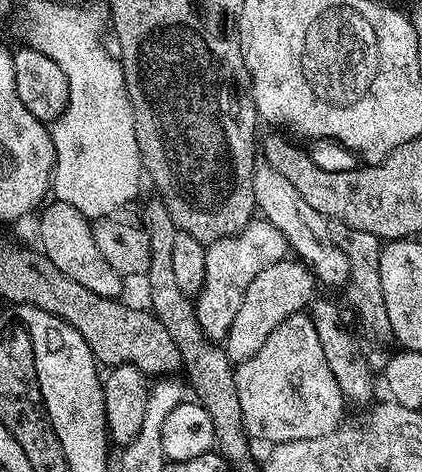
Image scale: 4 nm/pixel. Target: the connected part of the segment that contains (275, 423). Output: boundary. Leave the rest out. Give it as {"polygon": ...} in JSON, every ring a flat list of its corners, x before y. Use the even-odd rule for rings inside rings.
{"polygon":[[311,314,286,317,266,337,266,345,250,361,235,364,234,370,238,405,242,407,244,432,249,440,265,439,268,445,275,445,326,437,326,433,334,433,345,422,346,400,338,381,334,381,334,373,330,373]]}

